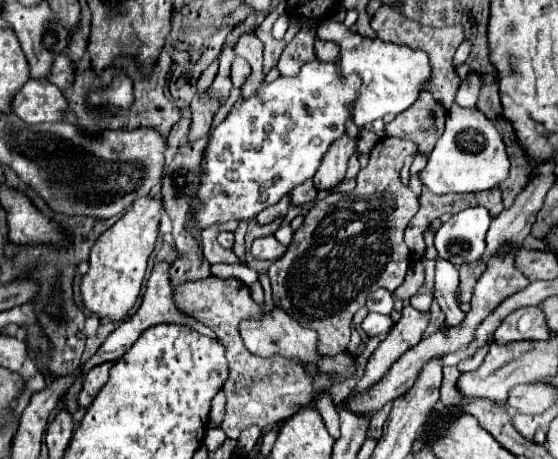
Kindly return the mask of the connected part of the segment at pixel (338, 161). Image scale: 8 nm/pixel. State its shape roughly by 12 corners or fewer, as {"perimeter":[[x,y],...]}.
{"perimeter":[[347,134],[323,156],[313,176],[317,190],[337,186],[357,140]]}

